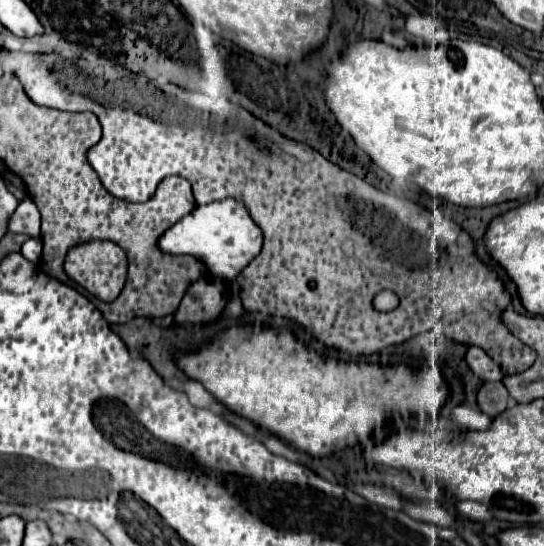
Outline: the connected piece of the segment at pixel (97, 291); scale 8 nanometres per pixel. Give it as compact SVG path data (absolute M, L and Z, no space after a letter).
M96 240L86 246L78 246L78 262L70 262L70 252L64 262L64 272L76 284L80 284L88 292L92 292L102 302L112 302L120 294L124 280L126 280L126 268L128 268L128 262L126 262L124 250L120 246L116 246L112 242L104 242L104 240Z

